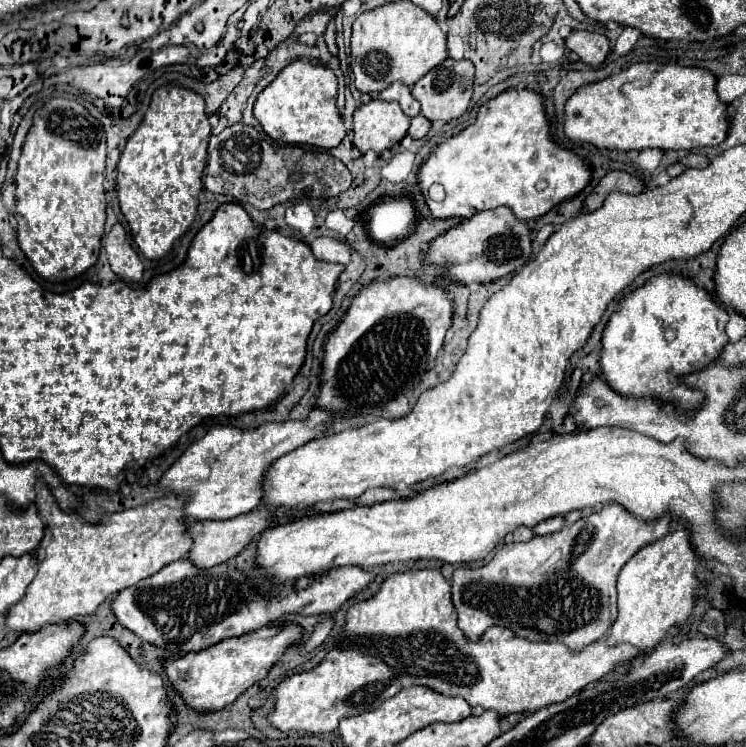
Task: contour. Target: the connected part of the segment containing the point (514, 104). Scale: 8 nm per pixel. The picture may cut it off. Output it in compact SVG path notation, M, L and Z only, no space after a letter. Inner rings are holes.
M505 90L493 100L485 102L479 108L477 120L457 136L439 144L419 170L419 186L435 218L469 218L475 212L507 206L519 220L535 220L563 200L579 194L589 182L591 168L585 166L577 154L561 148L551 138L549 118L545 114L545 98L533 90ZM435 182L445 184L447 198L443 202L435 202L427 196L427 188Z

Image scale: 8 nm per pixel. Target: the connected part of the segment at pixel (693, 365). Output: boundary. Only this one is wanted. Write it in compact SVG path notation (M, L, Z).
M659 274L655 280L647 282L643 288L621 300L619 310L611 316L609 324L603 330L603 352L601 352L601 376L615 388L615 392L623 392L625 396L663 396L663 400L675 400L679 408L695 408L703 406L703 392L695 392L695 388L687 388L683 384L683 376L703 370L715 362L719 356L719 348L729 342L725 334L727 310L715 300L713 294L701 290L693 280L679 274Z

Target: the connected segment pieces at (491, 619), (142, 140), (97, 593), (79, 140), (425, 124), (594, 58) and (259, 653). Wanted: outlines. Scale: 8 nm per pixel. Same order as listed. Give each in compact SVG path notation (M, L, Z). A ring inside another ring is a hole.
M605 504L599 512L591 512L585 518L581 518L579 522L575 522L571 526L567 524L567 526L563 526L557 532L551 532L547 536L533 536L533 540L529 540L529 542L505 544L495 554L495 558L489 564L485 564L481 568L459 568L459 570L455 570L453 580L451 580L451 588L453 588L453 606L455 606L457 616L459 616L459 628L469 640L481 640L481 636L483 636L483 632L487 632L487 628L503 626L503 628L513 630L517 636L525 636L531 642L563 642L571 650L581 650L583 646L593 644L595 640L603 638L609 632L611 624L617 620L617 590L615 590L615 582L617 582L619 570L625 566L625 562L635 552L639 552L639 548L643 548L643 546L647 546L647 544L651 544L655 540L661 540L669 530L671 530L671 518L669 516L665 516L665 518L661 518L657 522L643 522L643 520L635 518L633 514L629 514L627 510L623 510L619 504Z
M165 84L159 90L155 90L141 126L127 140L127 146L117 164L117 198L133 232L133 240L143 252L143 256L163 258L165 254L169 254L175 240L181 238L195 220L199 192L203 190L203 170L209 136L211 124L209 116L205 114L203 96L173 84Z
M41 478L37 480L35 492L37 492L35 504L37 504L39 516L43 518L45 526L51 528L51 544L45 548L45 556L39 564L35 580L27 588L25 600L15 604L15 608L9 608L9 614L7 614L9 630L35 632L45 624L63 624L77 616L91 616L105 602L105 598L129 586L135 586L143 578L153 576L169 562L185 558L191 550L191 536L187 532L189 520L183 520L183 496L163 496L143 506L103 516L97 524L91 524L83 520L79 514L63 512L45 480Z
M53 98L33 114L31 130L25 138L19 168L15 174L17 184L17 240L33 268L45 280L69 280L91 268L101 250L105 228L105 132L97 118L75 100Z
M415 116L415 118L411 118L409 136L411 138L423 138L423 136L427 136L429 128L431 128L431 122L425 116Z
M573 30L567 40L565 40L565 46L579 54L579 58L585 62L585 64L601 64L605 62L609 50L611 50L611 44L609 44L609 38L603 36L603 34L597 34L597 32L587 32L587 30Z
M297 624L283 626L263 626L255 632L243 634L239 638L227 638L219 644L205 648L201 652L189 652L183 658L167 660L165 672L173 682L173 688L183 696L185 704L203 712L203 710L221 710L231 704L241 692L267 676L269 668L277 658L293 644L301 640L303 632Z

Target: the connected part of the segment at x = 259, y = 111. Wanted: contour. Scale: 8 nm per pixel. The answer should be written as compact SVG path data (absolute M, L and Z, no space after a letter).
M297 58L285 66L279 76L257 96L253 114L263 130L287 144L309 144L315 148L335 148L345 138L345 126L335 106L337 76L327 66Z

